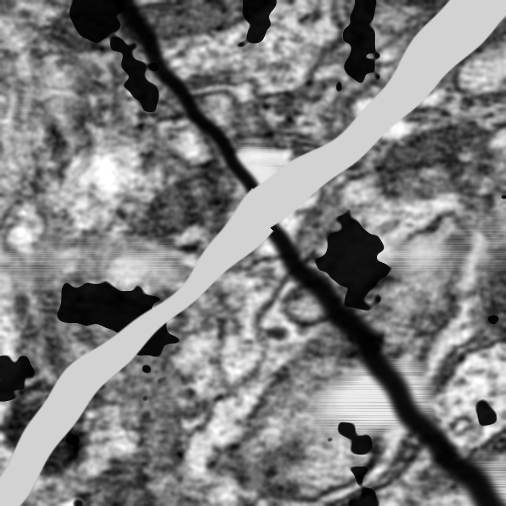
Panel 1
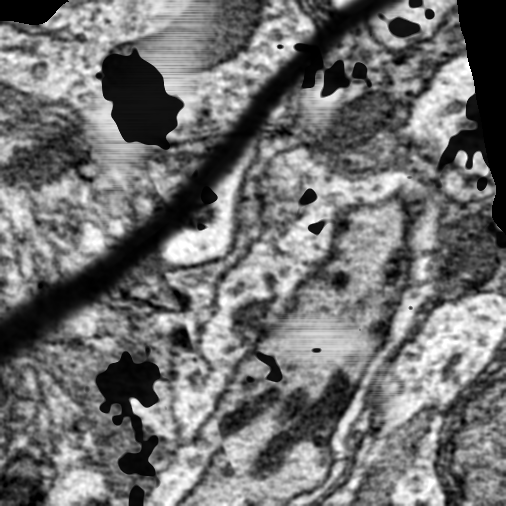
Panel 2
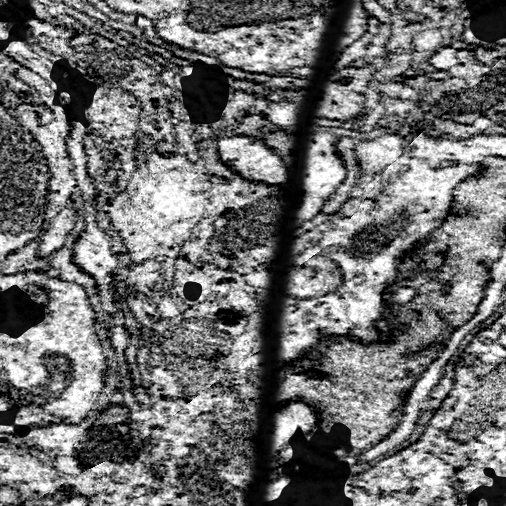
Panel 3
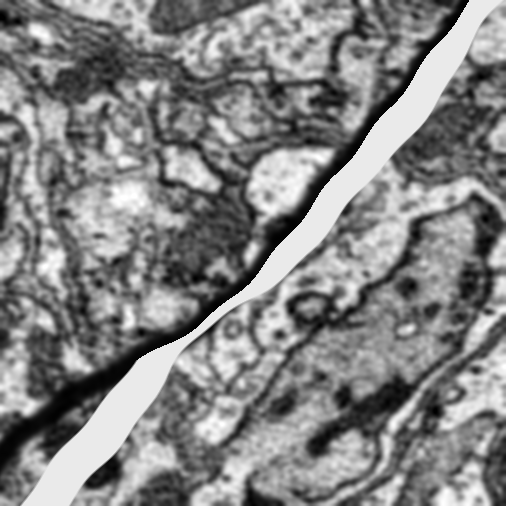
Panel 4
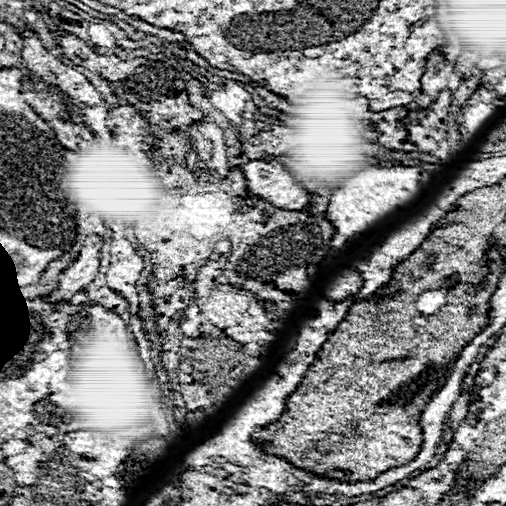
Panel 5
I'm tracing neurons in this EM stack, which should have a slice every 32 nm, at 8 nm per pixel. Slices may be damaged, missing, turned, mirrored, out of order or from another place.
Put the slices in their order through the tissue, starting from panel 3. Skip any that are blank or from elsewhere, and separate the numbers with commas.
3, 1, 5, 4, 2

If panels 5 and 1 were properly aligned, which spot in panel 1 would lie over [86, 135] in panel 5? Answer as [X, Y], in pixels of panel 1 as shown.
[3, 89]

